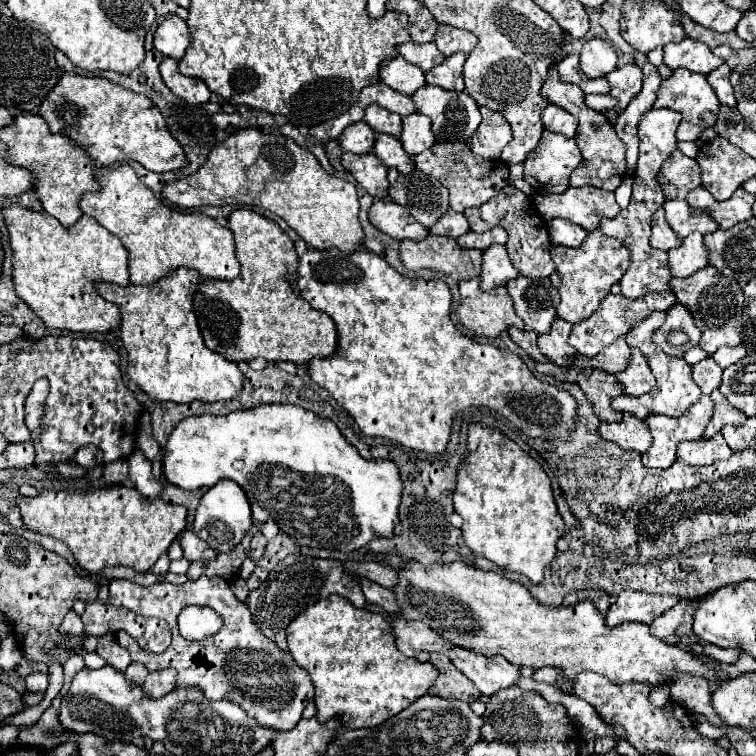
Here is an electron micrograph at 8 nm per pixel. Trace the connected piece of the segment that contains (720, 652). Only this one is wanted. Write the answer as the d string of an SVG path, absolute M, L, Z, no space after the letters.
M696 640L696 642L704 648L706 656L710 656L716 662L724 662L724 664L732 664L740 656L740 652L742 652L740 648L718 648L718 646L702 642L702 640Z

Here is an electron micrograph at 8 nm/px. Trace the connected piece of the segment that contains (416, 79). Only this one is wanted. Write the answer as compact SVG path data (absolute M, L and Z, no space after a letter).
M400 56L380 64L380 82L404 96L412 96L420 86L426 84L424 72Z

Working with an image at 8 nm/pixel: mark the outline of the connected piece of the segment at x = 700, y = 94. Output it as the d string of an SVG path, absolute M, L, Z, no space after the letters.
M680 68L680 70L674 70L670 78L662 80L654 106L656 108L678 110L682 114L682 122L680 122L680 128L678 128L678 138L680 140L698 140L700 132L704 128L710 128L716 122L720 102L718 102L714 90L712 90L712 86L706 82L704 74L694 74L694 72L688 72L688 70Z

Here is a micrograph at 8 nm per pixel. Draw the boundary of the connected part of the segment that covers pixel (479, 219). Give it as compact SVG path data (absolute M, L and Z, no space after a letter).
M512 186L504 188L500 194L496 194L496 198L490 198L486 204L482 204L478 208L464 210L464 216L468 218L470 228L474 232L484 232L484 230L490 230L494 226L500 226L506 230L506 234L508 234L508 242L506 242L508 258L512 260L512 264L518 268L518 272L522 276L546 278L556 270L552 256L550 256L550 238L548 238L546 222L538 214L534 202L518 188L512 188Z

